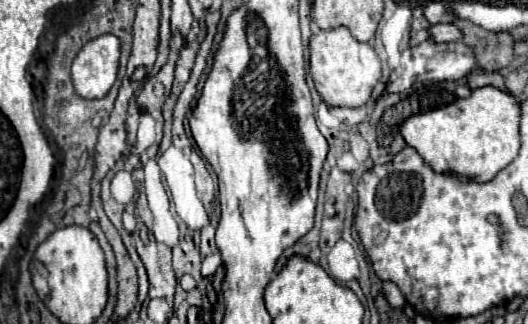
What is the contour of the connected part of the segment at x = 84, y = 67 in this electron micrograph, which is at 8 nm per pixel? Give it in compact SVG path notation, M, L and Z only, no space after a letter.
M101 35L89 41L73 59L71 79L81 99L103 99L117 79L119 39Z

